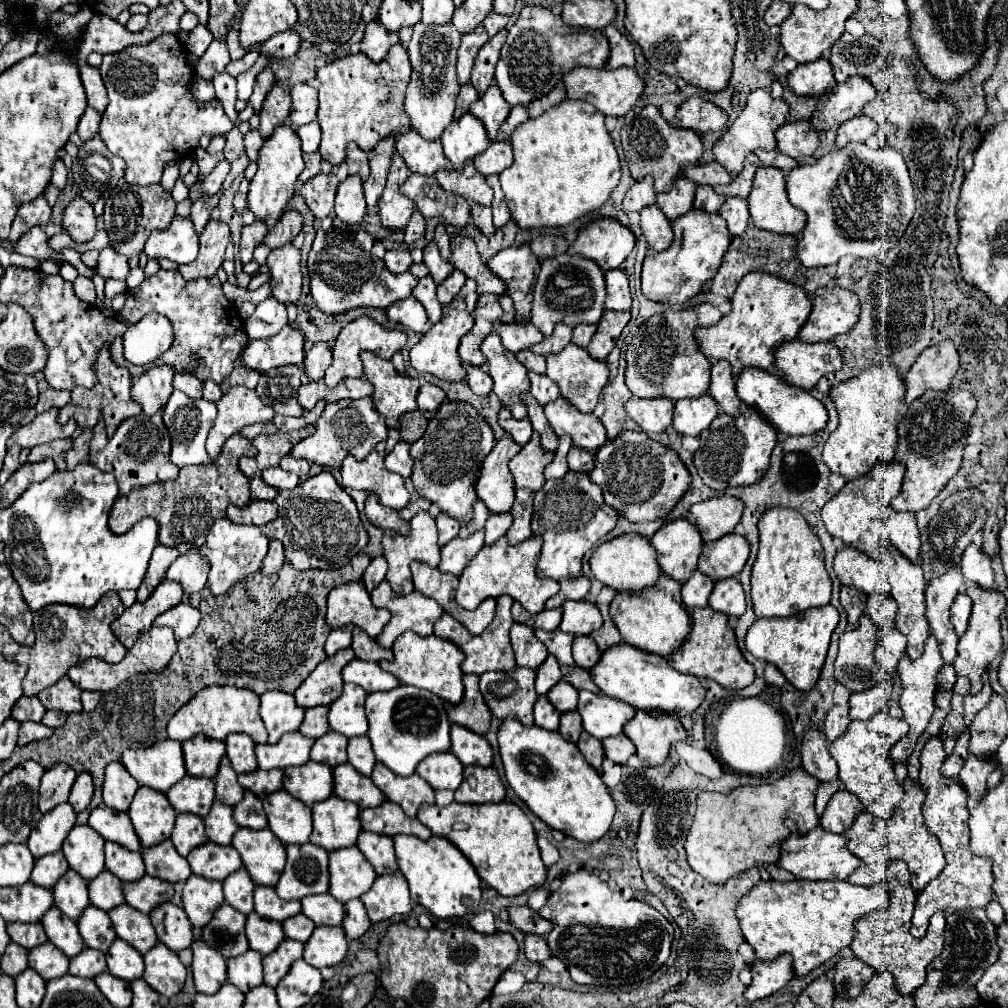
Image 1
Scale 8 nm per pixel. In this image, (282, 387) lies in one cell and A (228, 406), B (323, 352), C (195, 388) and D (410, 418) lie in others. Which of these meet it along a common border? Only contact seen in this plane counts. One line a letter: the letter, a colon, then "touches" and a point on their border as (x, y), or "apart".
A: touches (264, 402)
B: touches (305, 372)
C: apart
D: apart

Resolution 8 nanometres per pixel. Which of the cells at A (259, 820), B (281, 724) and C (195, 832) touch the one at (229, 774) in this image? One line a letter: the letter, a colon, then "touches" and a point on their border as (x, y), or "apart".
A: touches (240, 800)
B: apart
C: apart

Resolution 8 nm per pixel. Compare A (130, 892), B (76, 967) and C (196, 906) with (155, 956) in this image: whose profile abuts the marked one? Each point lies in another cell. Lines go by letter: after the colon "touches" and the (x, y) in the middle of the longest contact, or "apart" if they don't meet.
A: apart
B: apart
C: apart

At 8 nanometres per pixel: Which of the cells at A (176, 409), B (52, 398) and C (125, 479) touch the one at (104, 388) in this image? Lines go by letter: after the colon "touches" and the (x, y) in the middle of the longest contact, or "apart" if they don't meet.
A: apart
B: touches (68, 402)
C: touches (116, 426)

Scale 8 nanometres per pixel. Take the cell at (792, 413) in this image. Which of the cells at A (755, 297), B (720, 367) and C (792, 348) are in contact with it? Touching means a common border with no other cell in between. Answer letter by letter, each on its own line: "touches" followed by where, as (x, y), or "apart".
A: touches (756, 367)
B: touches (736, 390)
C: touches (790, 383)

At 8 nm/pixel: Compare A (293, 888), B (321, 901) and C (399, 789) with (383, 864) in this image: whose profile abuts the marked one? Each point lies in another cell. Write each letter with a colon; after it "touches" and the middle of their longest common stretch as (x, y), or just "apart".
A: apart
B: apart
C: apart

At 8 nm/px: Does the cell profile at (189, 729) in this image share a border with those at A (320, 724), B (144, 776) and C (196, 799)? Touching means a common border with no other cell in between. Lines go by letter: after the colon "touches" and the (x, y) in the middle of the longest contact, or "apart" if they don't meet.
A: apart
B: touches (174, 739)
C: apart

